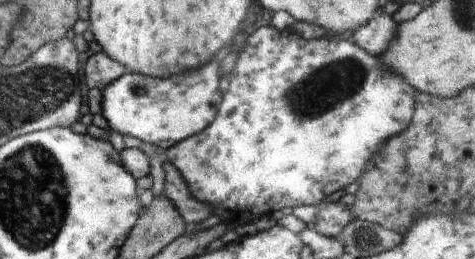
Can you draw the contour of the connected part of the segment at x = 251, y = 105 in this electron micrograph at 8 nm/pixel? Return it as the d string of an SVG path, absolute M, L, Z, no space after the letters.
M271 26L259 28L249 36L249 40L247 40L247 44L245 44L245 48L243 48L243 52L241 52L241 56L239 56L239 60L237 60L237 64L230 76L229 88L222 96L217 116L215 116L213 122L203 132L174 144L167 149L166 153L167 160L177 168L185 179L185 184L187 184L191 196L212 206L212 214L219 216L221 222L225 222L232 228L253 223L260 217L272 214L277 210L283 210L283 208L295 208L295 206L301 205L318 206L329 194L333 194L333 192L345 188L348 184L356 182L363 174L369 160L373 158L373 154L379 150L381 144L389 137L405 131L411 124L414 112L413 104L415 104L415 97L417 96L417 91L411 88L401 76L383 70L383 64L381 64L381 60L377 58L377 55L371 56L369 52L359 48L358 44L353 44L349 40L339 40L339 38L303 40L297 34L291 36L289 30L279 32L279 30L271 28Z

